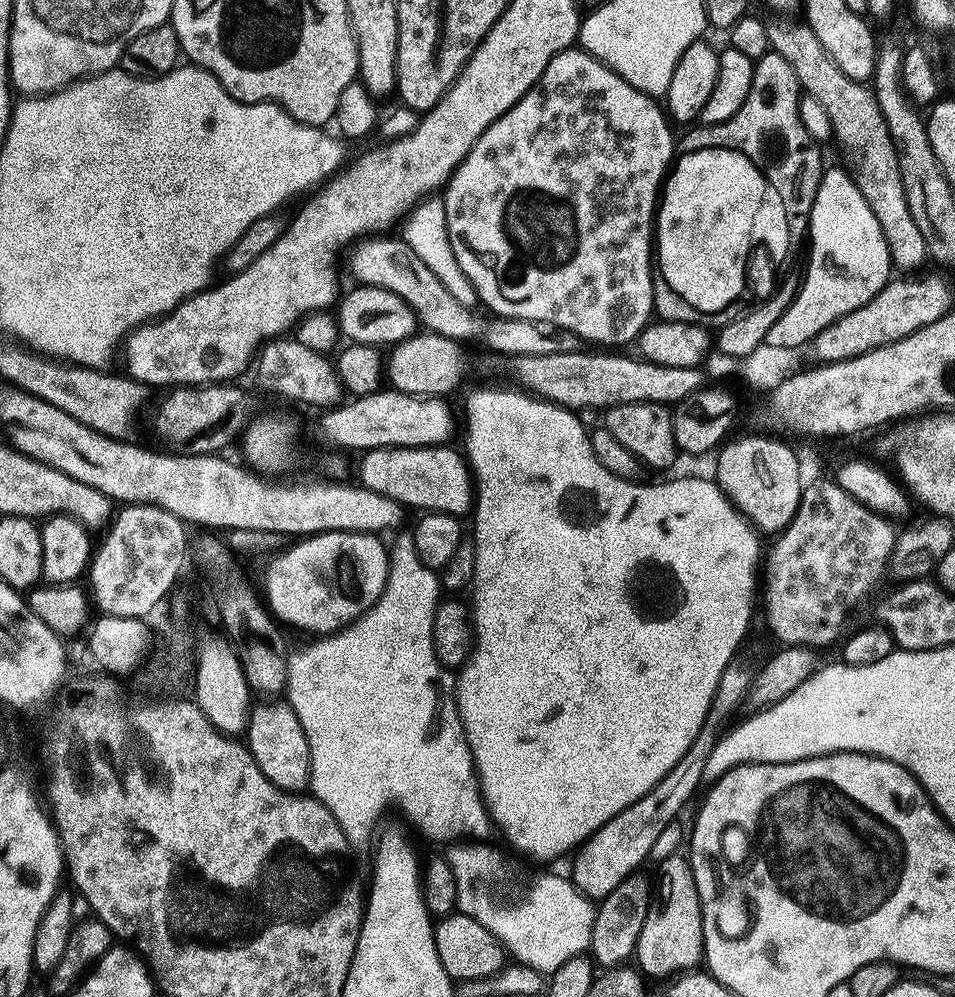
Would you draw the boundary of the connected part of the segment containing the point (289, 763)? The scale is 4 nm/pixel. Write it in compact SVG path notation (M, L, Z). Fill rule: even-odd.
M260 703L251 710L251 719L246 731L246 747L258 762L262 774L266 774L266 778L270 778L274 786L278 786L283 792L303 793L309 787L312 778L312 755L306 730L302 730L302 722L291 704Z

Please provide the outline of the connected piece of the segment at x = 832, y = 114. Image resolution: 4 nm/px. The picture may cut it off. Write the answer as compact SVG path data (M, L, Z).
M776 18L776 21L768 24L772 51L782 54L782 58L794 66L794 74L798 74L801 89L807 95L809 92L813 102L828 115L836 131L837 142L852 151L856 159L854 179L885 231L893 265L899 271L901 268L904 274L919 273L919 268L930 260L928 243L914 222L914 214L910 214L898 150L894 146L894 138L890 138L890 130L875 91L867 83L851 80L842 74L842 70L838 70L838 62L826 54L826 46L818 42L818 34L814 34L812 27L806 22L798 24L792 19Z

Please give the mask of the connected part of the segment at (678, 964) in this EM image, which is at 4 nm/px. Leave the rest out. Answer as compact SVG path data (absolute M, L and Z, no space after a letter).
M677 854L659 861L660 885L655 885L654 899L651 901L649 916L642 927L640 941L637 944L634 955L635 963L640 963L640 968L648 976L656 980L667 981L685 972L690 972L701 967L705 959L704 954L704 915L702 914L702 902L698 894L698 886L694 882L694 870L692 861L687 855Z

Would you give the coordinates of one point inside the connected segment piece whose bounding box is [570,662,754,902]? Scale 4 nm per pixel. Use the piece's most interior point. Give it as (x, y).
(613, 855)

